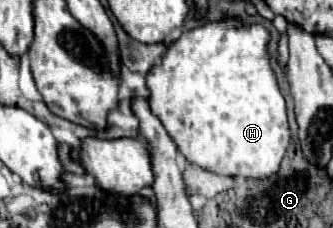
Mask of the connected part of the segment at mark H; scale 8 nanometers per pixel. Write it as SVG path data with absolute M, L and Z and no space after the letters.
M223 16L183 32L169 46L161 64L147 74L151 112L155 112L189 162L223 176L267 178L279 170L291 134L287 104L271 68L269 42L271 32L263 24L245 24L237 16Z

